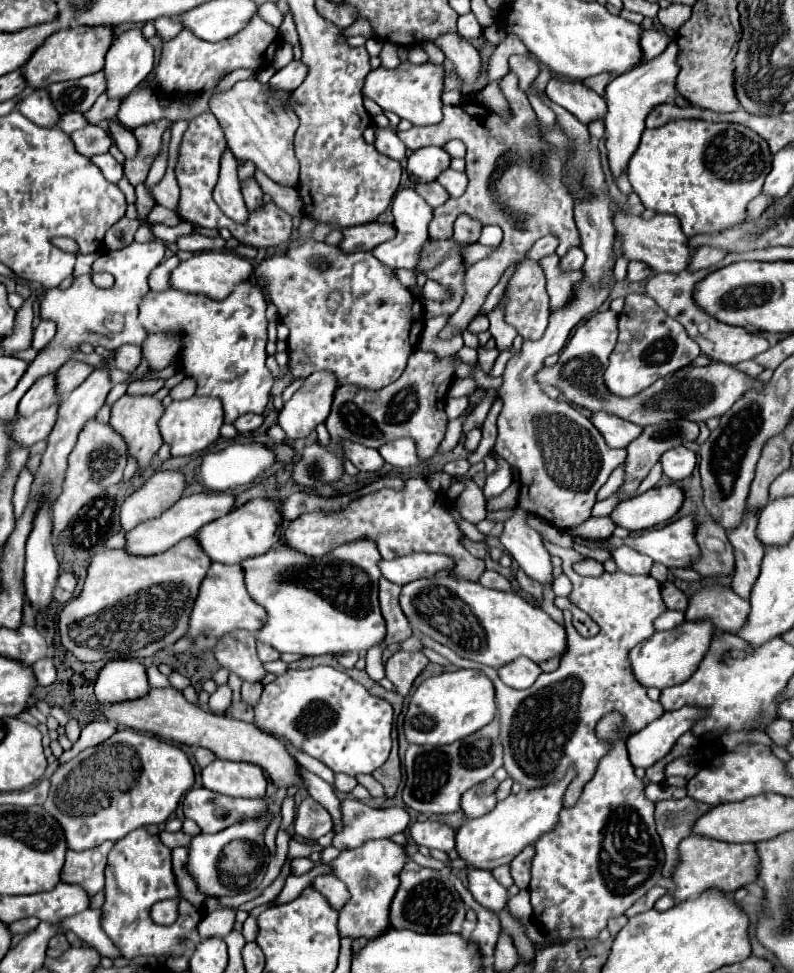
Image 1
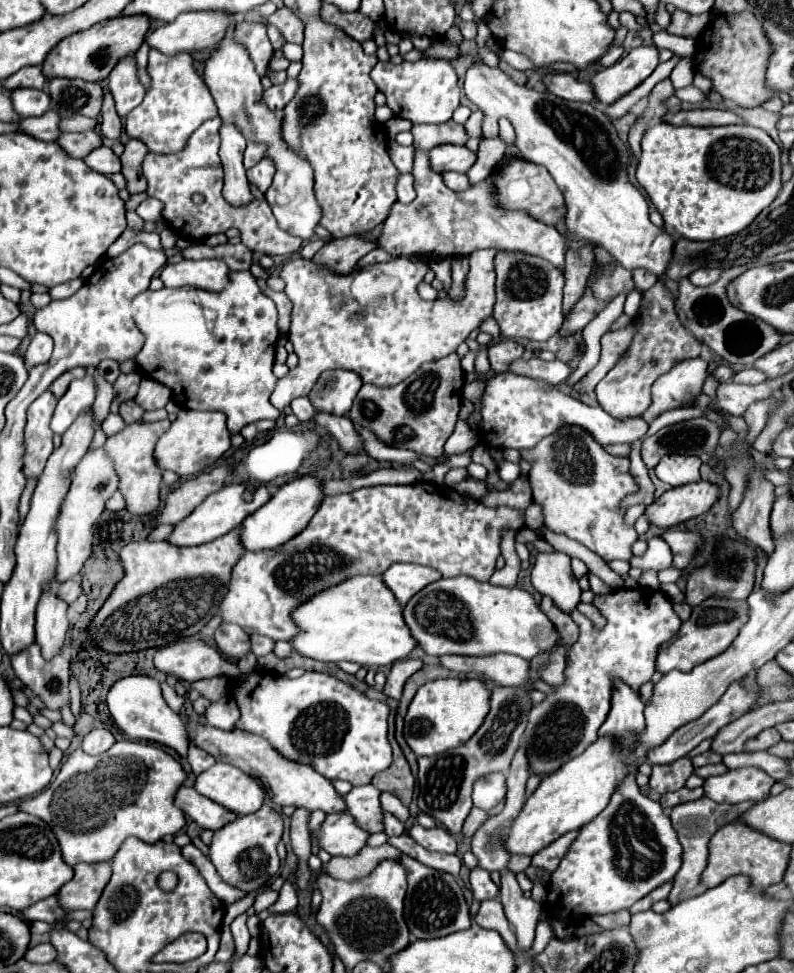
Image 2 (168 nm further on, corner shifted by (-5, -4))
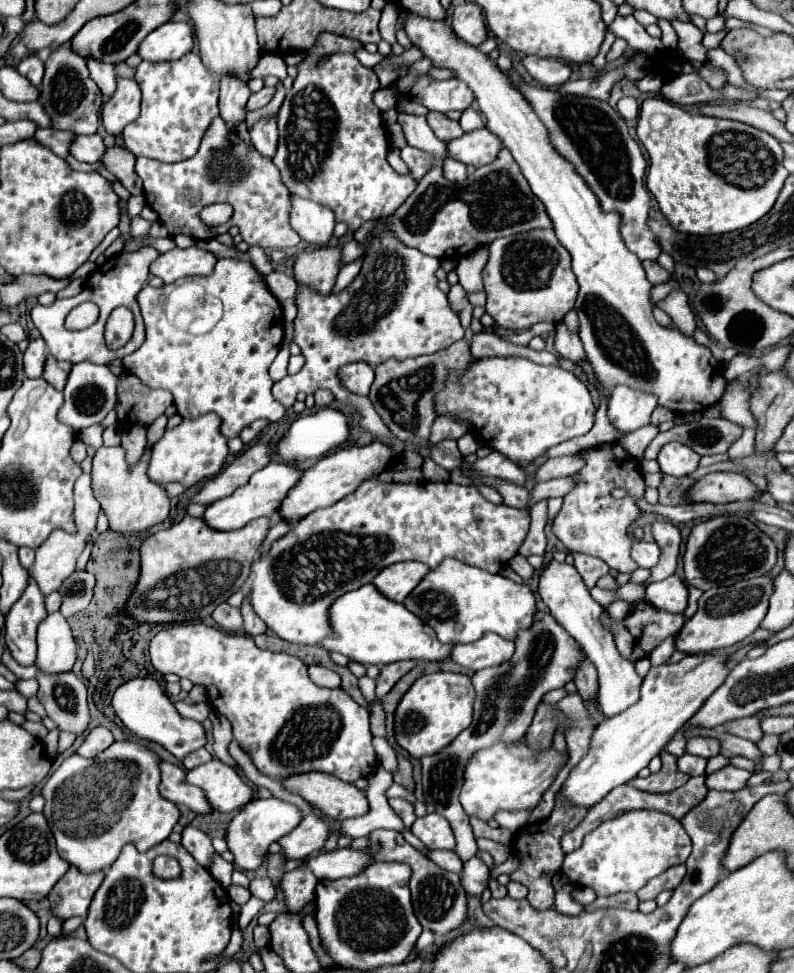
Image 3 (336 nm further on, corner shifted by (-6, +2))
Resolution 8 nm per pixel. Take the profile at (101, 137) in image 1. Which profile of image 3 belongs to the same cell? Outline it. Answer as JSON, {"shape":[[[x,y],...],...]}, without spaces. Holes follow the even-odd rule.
{"shape":[[[37,128],[37,132],[35,132],[33,138],[39,144],[43,144],[45,148],[49,148],[51,152],[55,152],[57,156],[65,158],[69,154],[69,144],[75,138],[75,134],[61,132],[61,130],[53,130],[53,128]]]}

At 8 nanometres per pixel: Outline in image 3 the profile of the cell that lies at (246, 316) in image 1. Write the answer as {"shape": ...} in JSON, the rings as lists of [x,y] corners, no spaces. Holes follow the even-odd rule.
{"shape":[[[221,258],[217,260],[211,276],[183,278],[163,288],[145,286],[137,294],[137,300],[145,320],[147,340],[139,350],[123,358],[123,366],[137,378],[143,372],[145,378],[139,380],[145,386],[169,390],[175,398],[175,408],[181,418],[191,420],[215,412],[221,418],[223,436],[235,438],[255,420],[265,418],[269,422],[277,422],[285,416],[285,408],[271,396],[273,382],[269,378],[271,356],[275,360],[283,342],[283,312],[277,298],[265,288],[261,274],[249,262],[237,258]]]}

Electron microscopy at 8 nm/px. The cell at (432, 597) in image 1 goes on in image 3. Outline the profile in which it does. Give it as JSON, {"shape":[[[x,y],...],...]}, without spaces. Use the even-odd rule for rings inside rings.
{"shape":[[[447,558],[437,568],[429,570],[403,604],[425,624],[431,624],[441,642],[455,644],[475,642],[487,632],[513,640],[517,630],[533,624],[533,614],[537,610],[535,596],[527,584],[517,584],[499,574],[489,574],[487,570],[469,566],[455,558]]]}

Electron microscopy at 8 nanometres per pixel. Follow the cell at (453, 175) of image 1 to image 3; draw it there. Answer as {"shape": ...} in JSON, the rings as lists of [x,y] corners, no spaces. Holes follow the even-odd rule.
{"shape":[[[445,158],[445,162],[443,162],[443,176],[449,182],[463,182],[467,178],[465,164],[459,162],[459,160],[453,160],[453,158]]]}

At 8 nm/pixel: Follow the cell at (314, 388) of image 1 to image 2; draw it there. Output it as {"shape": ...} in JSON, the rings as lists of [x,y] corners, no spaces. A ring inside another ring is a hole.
{"shape":[[[328,370],[320,374],[314,390],[308,394],[308,400],[314,406],[316,414],[328,412],[334,416],[344,416],[350,410],[360,386],[362,380],[358,374],[350,370]]]}

